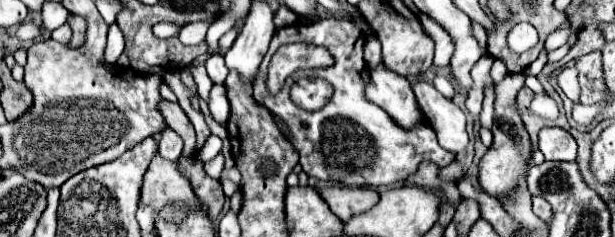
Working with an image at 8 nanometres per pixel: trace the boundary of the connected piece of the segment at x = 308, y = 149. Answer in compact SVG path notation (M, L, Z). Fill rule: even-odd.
M348 18L320 19L314 25L288 25L274 33L272 39L272 55L266 55L262 61L262 67L258 71L256 83L254 83L254 97L258 103L274 111L278 117L286 121L292 133L292 145L300 153L300 165L302 169L320 181L334 181L342 183L346 187L386 187L398 181L406 181L410 175L416 173L420 161L428 159L434 161L438 167L444 167L454 161L454 153L446 151L436 141L436 131L428 123L428 119L422 115L422 119L412 127L404 129L400 127L384 109L378 105L372 105L364 99L364 87L368 83L368 67L363 58L365 36L362 29ZM286 43L314 43L322 47L332 47L334 65L328 69L308 69L308 71L296 71L290 75L284 83L284 97L270 97L270 91L266 91L266 67L270 57L280 45ZM300 77L324 77L334 87L332 103L328 103L324 109L308 113L300 107L296 107L290 101L290 87Z

